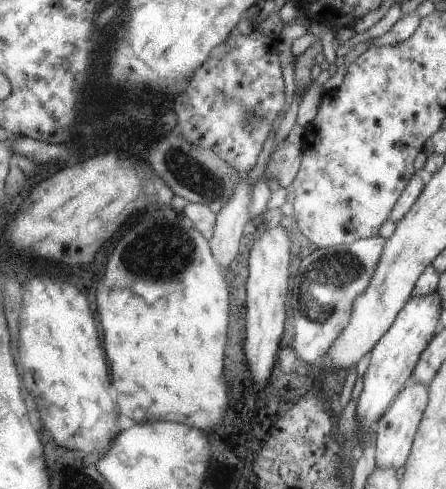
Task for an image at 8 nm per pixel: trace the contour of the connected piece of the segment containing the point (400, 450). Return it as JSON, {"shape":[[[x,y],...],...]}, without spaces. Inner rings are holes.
{"shape":[[[414,382],[408,384],[400,393],[397,394],[396,400],[388,408],[380,421],[376,424],[376,463],[378,468],[400,468],[405,466],[406,459],[410,454],[411,446],[419,425],[422,420],[424,410],[429,399],[429,388],[426,384]]]}

